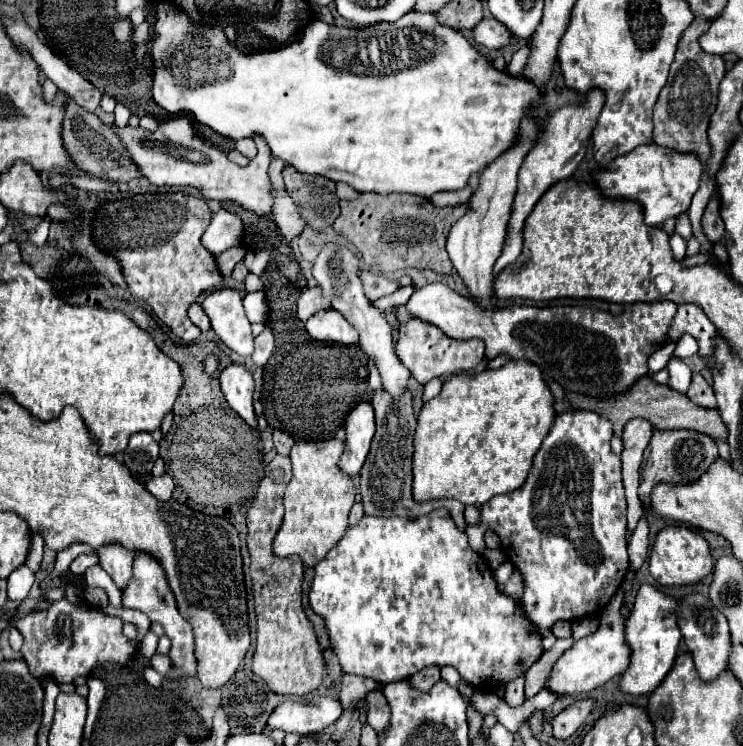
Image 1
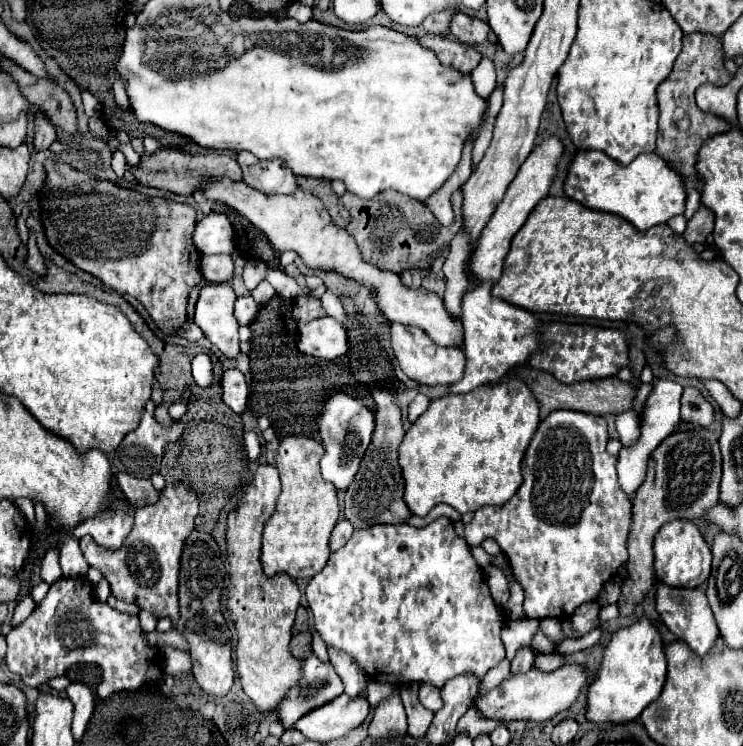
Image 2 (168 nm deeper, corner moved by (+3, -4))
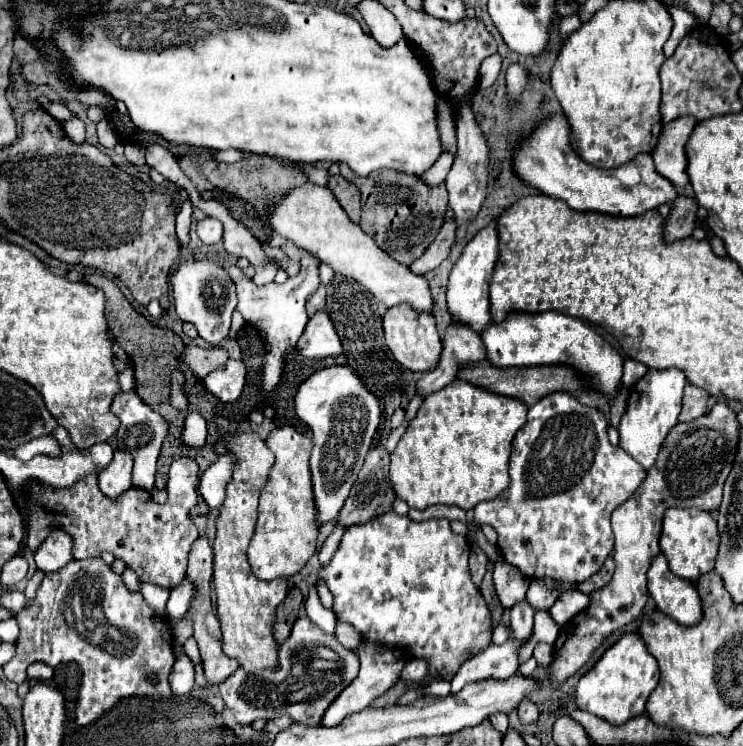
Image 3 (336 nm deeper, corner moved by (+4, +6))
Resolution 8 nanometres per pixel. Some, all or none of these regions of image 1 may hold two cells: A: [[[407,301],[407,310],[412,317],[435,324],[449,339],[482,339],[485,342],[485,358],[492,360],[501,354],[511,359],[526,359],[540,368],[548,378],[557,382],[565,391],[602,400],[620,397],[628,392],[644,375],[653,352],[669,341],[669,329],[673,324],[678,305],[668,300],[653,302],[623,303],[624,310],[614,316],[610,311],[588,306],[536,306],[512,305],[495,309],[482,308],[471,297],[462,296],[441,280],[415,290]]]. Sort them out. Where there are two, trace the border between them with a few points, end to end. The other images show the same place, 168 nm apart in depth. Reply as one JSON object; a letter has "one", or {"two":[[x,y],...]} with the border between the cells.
{"A":"one"}

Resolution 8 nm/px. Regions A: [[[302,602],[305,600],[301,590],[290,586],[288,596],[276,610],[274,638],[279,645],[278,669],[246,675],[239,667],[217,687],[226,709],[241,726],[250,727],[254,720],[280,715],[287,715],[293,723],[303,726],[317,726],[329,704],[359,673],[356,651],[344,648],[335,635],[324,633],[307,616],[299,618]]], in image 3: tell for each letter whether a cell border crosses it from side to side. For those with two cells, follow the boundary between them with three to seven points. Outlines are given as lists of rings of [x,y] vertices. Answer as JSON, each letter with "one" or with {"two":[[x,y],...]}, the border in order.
{"A":{"two":[[298,616],[292,624],[291,632],[279,645]]}}

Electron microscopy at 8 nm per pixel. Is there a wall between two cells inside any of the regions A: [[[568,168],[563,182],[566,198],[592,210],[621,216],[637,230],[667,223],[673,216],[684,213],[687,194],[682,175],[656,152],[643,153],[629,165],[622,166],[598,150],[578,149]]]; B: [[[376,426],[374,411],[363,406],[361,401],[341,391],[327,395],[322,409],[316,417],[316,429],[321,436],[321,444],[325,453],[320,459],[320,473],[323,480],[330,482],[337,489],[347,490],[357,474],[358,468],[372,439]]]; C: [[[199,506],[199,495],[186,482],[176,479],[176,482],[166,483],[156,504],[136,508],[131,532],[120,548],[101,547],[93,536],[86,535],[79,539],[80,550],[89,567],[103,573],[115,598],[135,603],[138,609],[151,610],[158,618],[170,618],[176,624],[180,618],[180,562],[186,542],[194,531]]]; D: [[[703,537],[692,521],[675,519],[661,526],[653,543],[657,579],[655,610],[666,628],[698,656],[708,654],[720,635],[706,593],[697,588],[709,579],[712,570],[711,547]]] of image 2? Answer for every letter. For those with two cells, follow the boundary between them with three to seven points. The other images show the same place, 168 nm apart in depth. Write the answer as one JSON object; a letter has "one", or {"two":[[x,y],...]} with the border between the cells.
{"A":"one","B":"one","C":"one","D":{"two":[[657,581],[667,583],[670,586],[696,588]]}}

